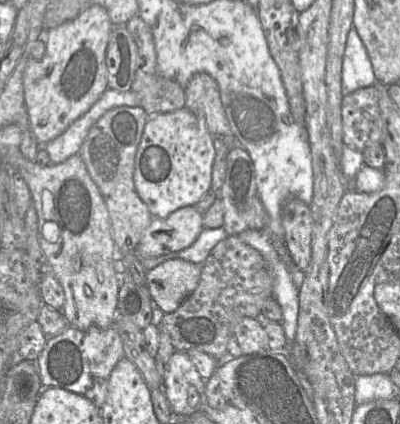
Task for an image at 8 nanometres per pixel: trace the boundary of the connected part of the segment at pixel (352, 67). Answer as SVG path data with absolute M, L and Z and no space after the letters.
M352 24L342 62L341 90L342 95L350 94L357 89L373 86L376 78L366 48Z

